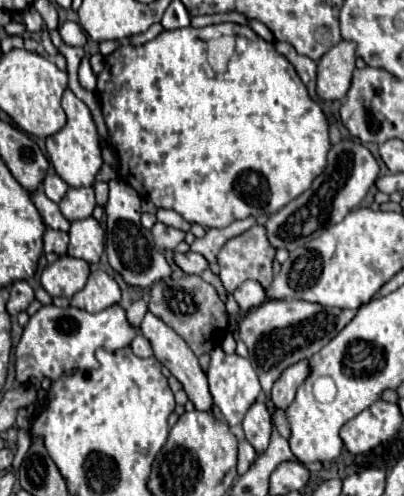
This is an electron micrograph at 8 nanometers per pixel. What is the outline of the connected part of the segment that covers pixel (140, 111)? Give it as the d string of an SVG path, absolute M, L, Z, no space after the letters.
M188 26L188 28L178 28L178 30L162 30L154 40L150 40L142 46L122 44L120 48L116 48L114 54L110 54L104 60L104 70L98 74L96 90L100 92L100 104L102 104L102 114L104 114L108 132L110 132L110 142L118 154L120 180L134 186L134 190L138 190L138 194L142 194L150 202L154 202L156 208L176 210L190 224L196 222L196 224L202 224L204 228L224 228L230 222L240 220L240 218L274 214L282 206L286 206L288 202L298 198L302 192L306 192L310 188L312 180L326 168L326 154L330 150L328 120L326 120L322 108L308 96L308 90L306 90L304 82L298 78L294 66L284 56L280 56L272 44L268 44L262 38L248 40L244 36L238 36L236 54L232 56L232 60L228 64L228 72L216 74L216 72L212 72L212 68L206 62L206 42L202 42L202 38L196 36L196 28Z

